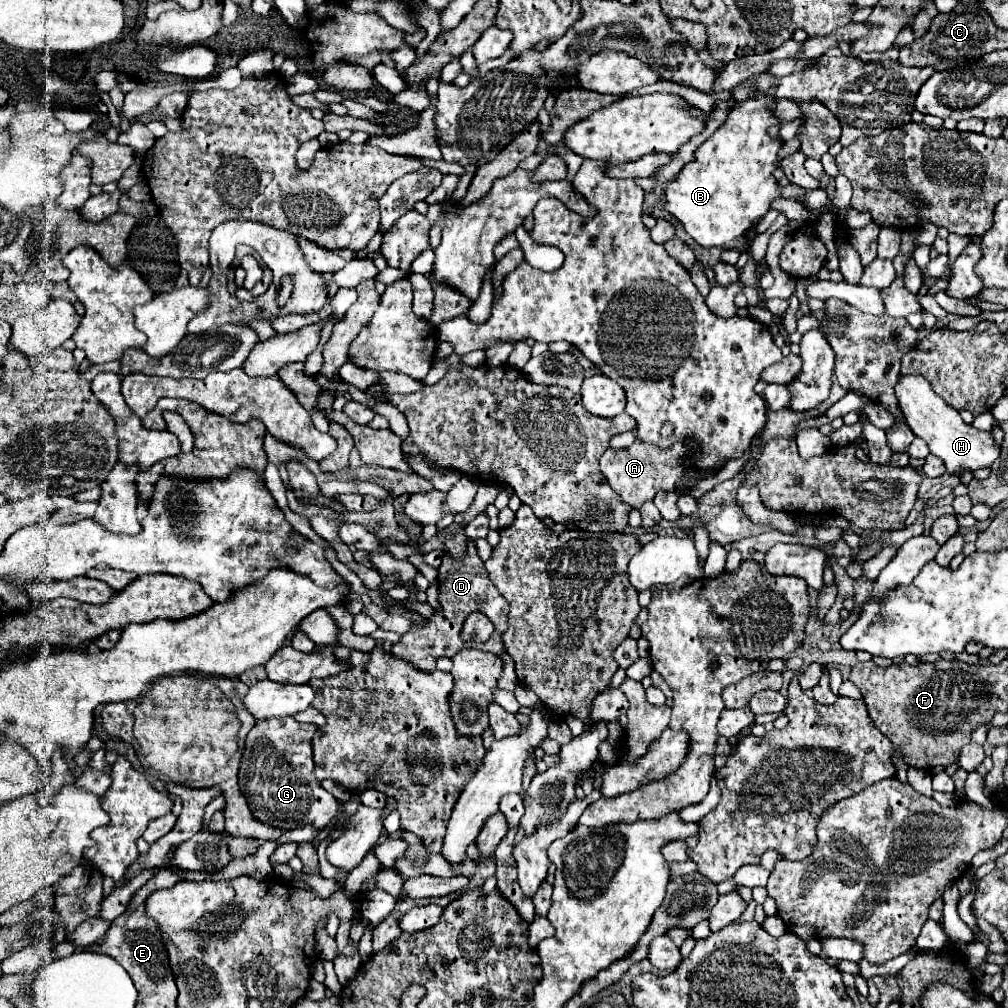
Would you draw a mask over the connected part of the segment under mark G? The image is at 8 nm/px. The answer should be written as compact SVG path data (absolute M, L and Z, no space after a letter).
M285 716L285 718L257 720L251 732L247 734L245 752L239 768L239 788L247 798L249 808L257 820L263 820L265 824L271 824L283 830L297 828L309 822L317 828L317 832L321 832L339 814L339 802L327 790L321 788L319 780L313 774L313 742L311 740L315 732L317 732L315 724L301 724L295 718Z

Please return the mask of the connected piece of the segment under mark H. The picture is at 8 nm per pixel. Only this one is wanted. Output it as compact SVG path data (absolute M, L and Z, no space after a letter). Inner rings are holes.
M901 376L895 386L895 394L913 434L927 442L929 450L945 462L949 474L957 470L979 470L997 460L999 450L995 448L991 432L981 432L973 426L967 426L959 412L945 404L945 400L931 390L931 384L923 376Z

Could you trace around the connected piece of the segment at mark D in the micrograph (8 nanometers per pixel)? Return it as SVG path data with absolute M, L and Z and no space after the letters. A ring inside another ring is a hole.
M463 530L457 532L457 536L453 540L445 542L443 548L443 562L439 568L439 602L441 602L441 612L435 612L429 620L427 626L417 626L413 624L413 628L401 636L401 640L393 646L393 656L399 660L405 660L409 664L413 664L415 668L423 670L423 672L433 672L435 670L435 662L441 656L453 658L457 652L461 652L463 648L472 646L479 650L487 650L487 652L501 652L503 650L503 642L501 642L501 634L505 628L505 620L507 620L507 612L509 612L509 604L507 600L497 592L495 584L489 580L487 570L481 562L481 558L477 556L475 550L475 540L467 538L463 534ZM471 612L483 612L491 624L495 626L495 632L491 634L491 638L483 644L463 642L459 632L463 628L463 622L467 620L467 616Z

